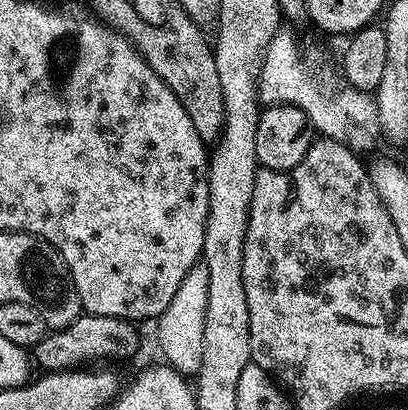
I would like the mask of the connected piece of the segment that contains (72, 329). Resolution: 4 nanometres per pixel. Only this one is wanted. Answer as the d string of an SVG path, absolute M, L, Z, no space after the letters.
M82 314L65 328L50 331L37 343L35 360L42 369L49 372L81 370L93 366L96 360L129 360L141 344L137 333L138 325L131 320L110 316L90 316Z

